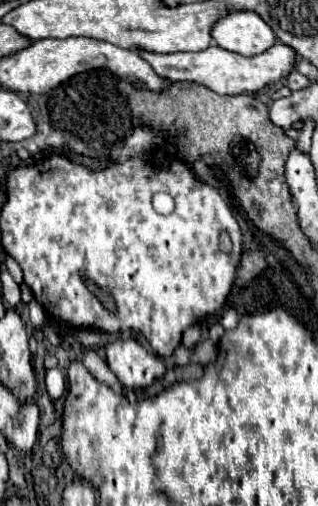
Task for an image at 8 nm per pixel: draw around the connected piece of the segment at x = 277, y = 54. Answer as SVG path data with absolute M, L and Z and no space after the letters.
M275 43L271 49L267 49L261 55L245 57L239 53L225 51L217 45L209 45L203 51L181 51L181 53L151 53L145 49L137 49L139 55L155 69L159 77L165 81L193 81L199 85L205 85L207 89L221 93L221 95L237 95L237 93L253 93L263 89L267 83L277 81L281 77L287 77L287 73L293 69L295 51L283 43Z

